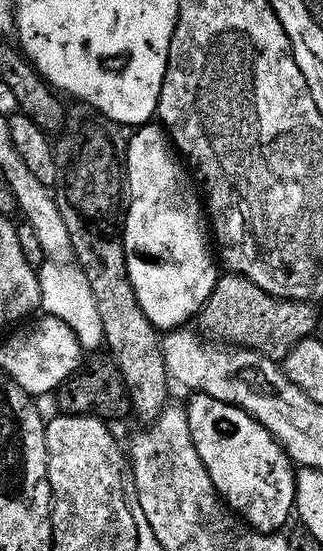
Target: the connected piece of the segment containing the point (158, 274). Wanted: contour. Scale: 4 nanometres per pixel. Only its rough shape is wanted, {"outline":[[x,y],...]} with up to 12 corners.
{"outline":[[164,127],[126,142],[126,272],[167,332],[216,283],[201,195]]}

